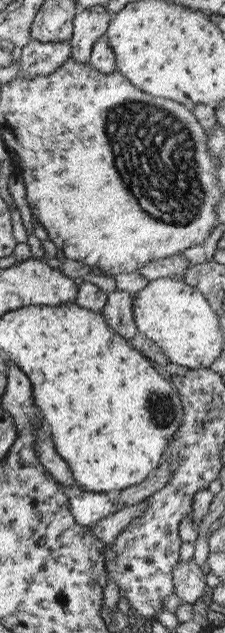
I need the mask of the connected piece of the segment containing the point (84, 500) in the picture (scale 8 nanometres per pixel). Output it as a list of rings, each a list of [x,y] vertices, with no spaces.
[[[59,484],[59,488],[67,496],[69,512],[77,524],[91,526],[100,518],[117,511],[113,506],[113,495],[84,491],[79,486]]]

